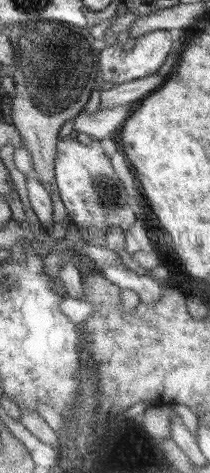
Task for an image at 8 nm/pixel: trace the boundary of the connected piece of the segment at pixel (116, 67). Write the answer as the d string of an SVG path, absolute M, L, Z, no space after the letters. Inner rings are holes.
M159 30L143 34L143 37L137 39L135 46L127 51L125 55L117 54L115 46L105 49L101 55L101 77L104 81L117 85L153 75L163 65L165 57L171 51L171 47L173 47L173 40L171 40L169 31Z

